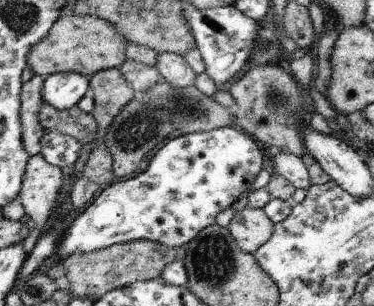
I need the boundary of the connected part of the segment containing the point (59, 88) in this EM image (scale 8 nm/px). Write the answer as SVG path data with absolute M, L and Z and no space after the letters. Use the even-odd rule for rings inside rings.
M57 72L44 78L41 83L41 99L57 111L71 109L85 95L88 79L78 73Z

